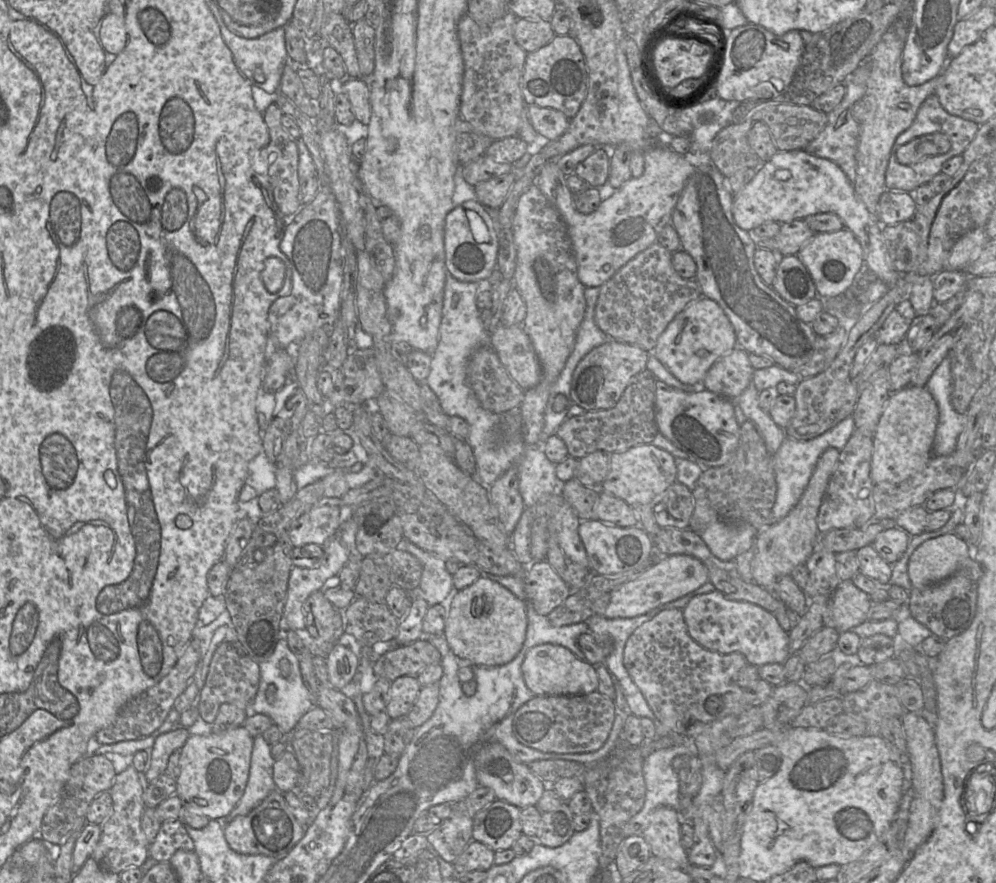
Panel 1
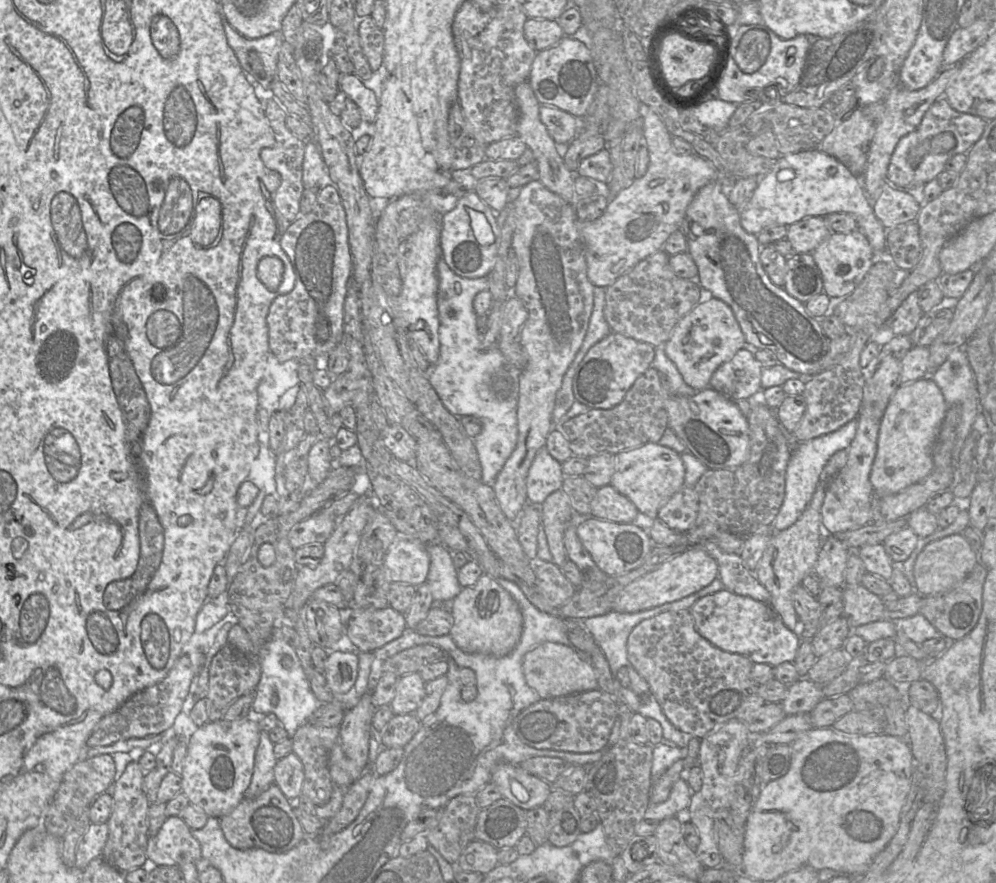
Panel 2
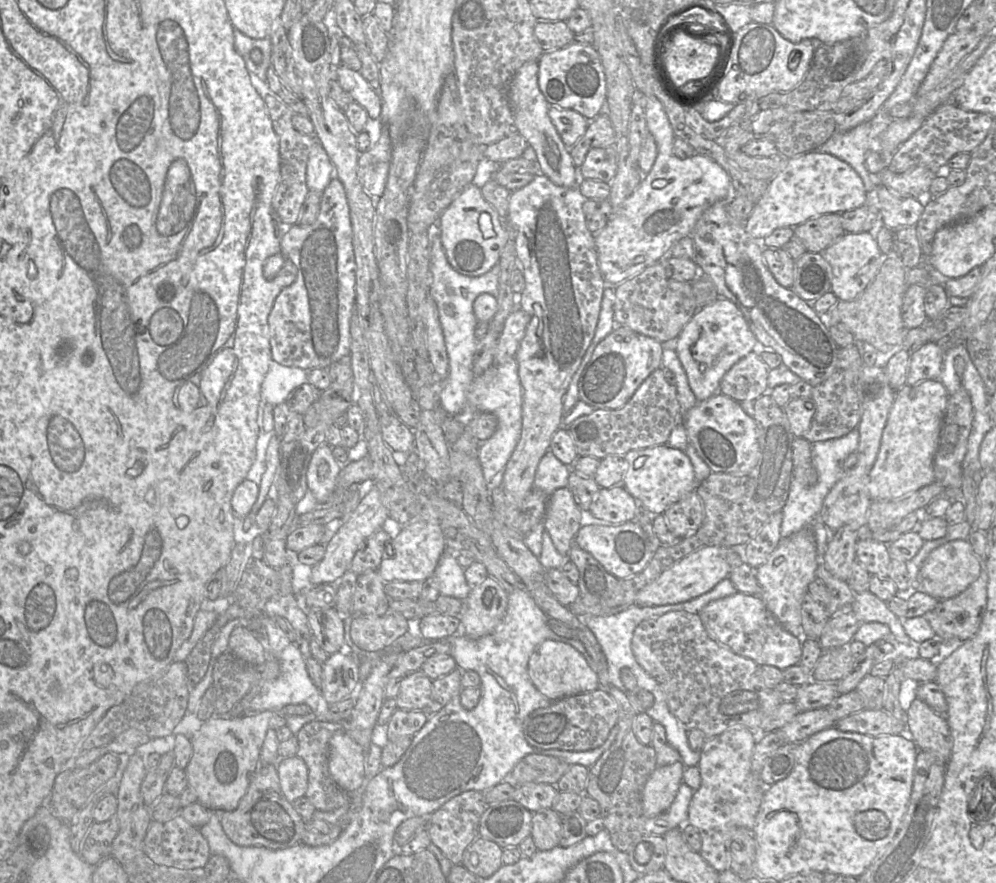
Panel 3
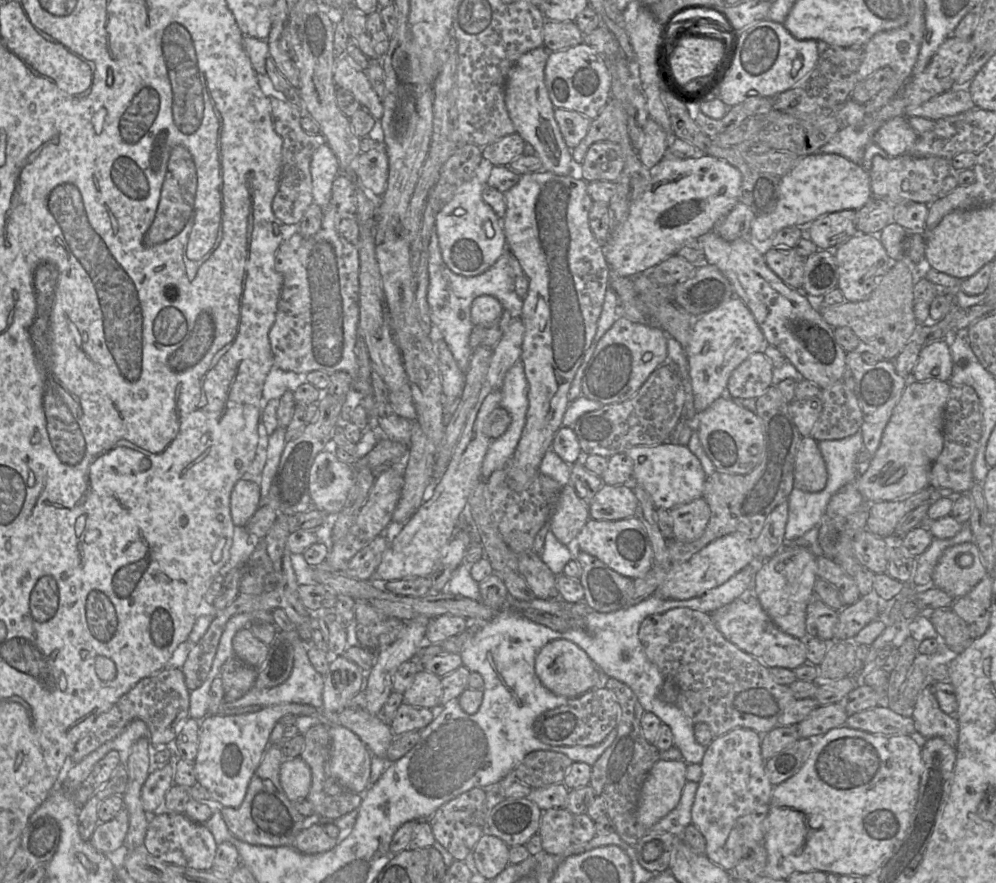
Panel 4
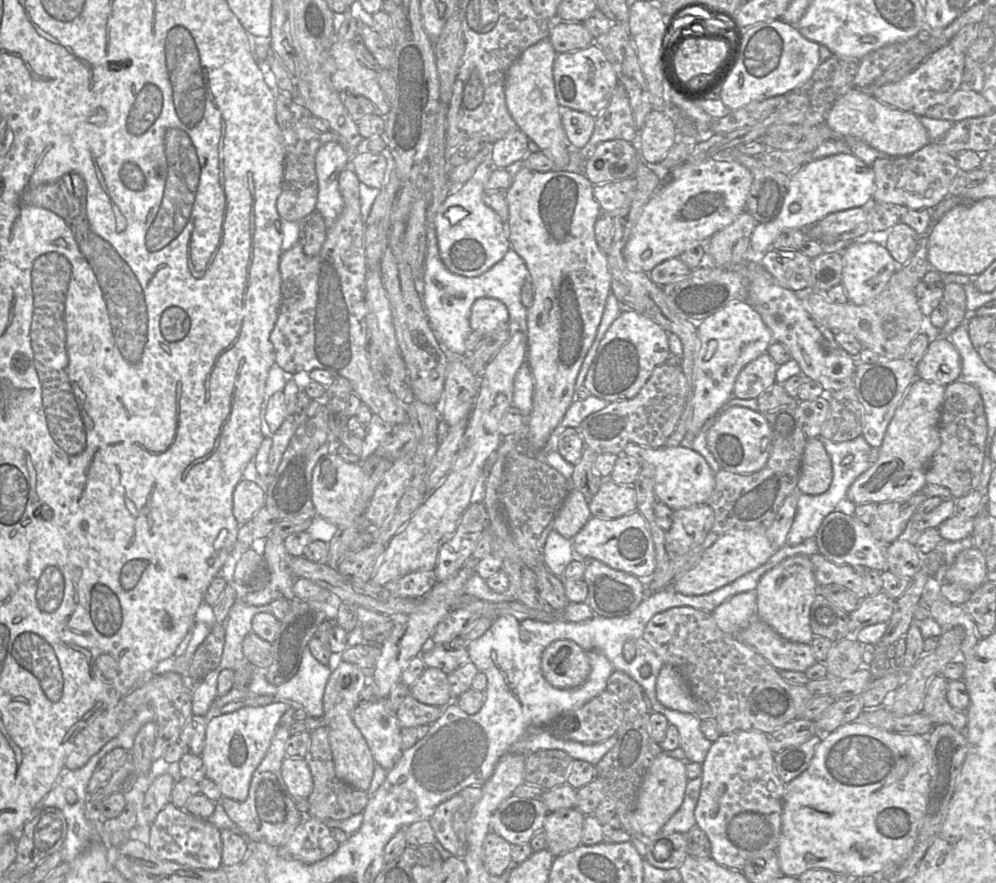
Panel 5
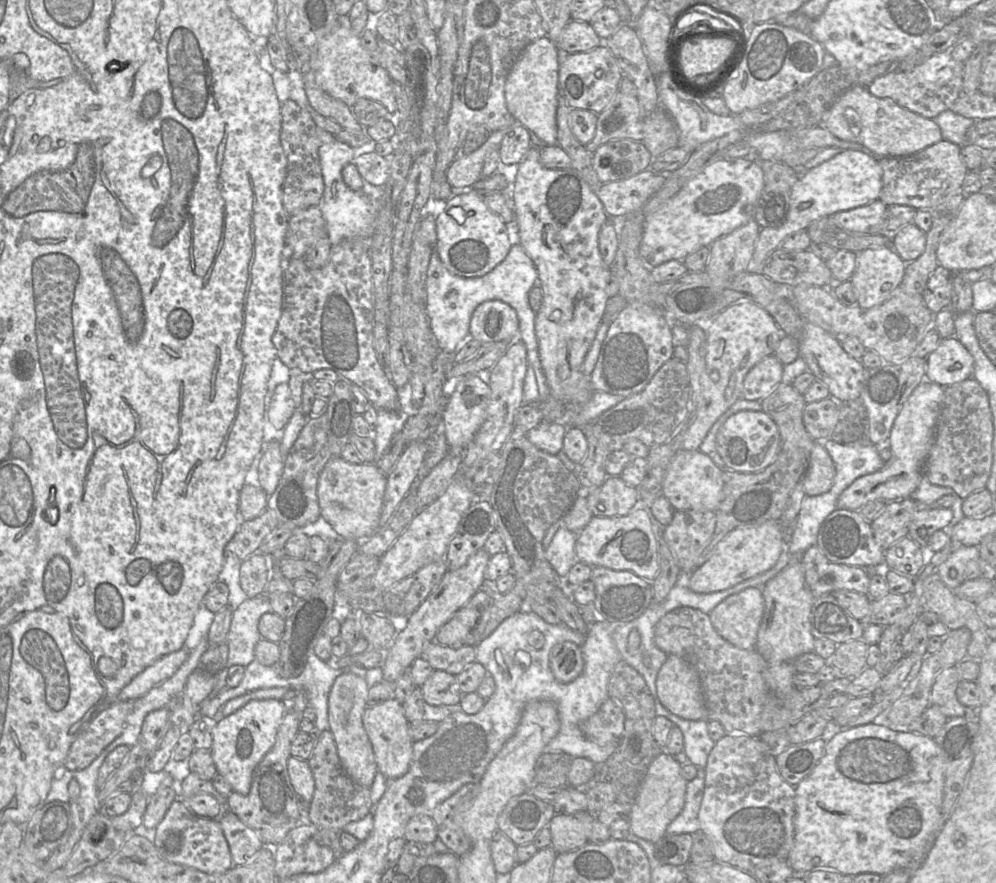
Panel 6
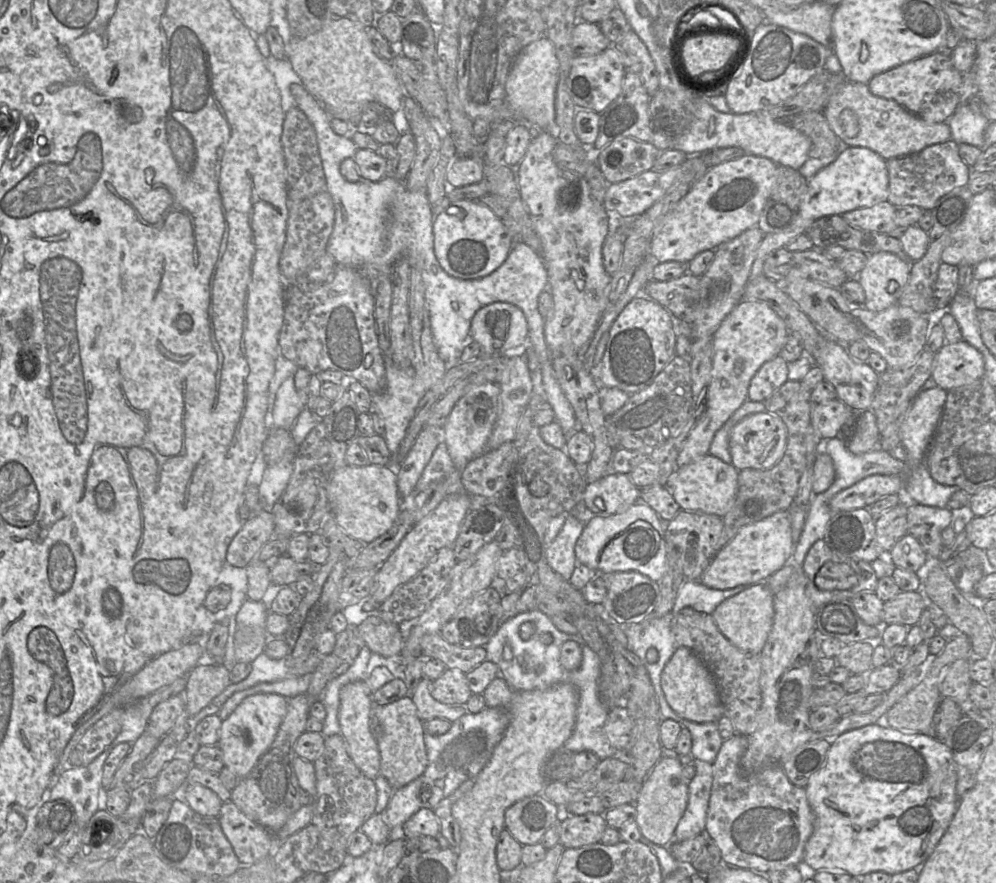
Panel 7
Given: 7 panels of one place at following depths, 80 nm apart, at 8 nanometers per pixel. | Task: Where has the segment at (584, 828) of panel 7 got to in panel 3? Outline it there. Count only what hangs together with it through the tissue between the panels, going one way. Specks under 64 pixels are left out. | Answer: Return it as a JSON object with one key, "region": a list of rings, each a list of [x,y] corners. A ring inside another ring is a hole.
{"region":[[[553,809],[533,813],[531,837],[537,850],[546,851],[559,846],[561,815]]]}

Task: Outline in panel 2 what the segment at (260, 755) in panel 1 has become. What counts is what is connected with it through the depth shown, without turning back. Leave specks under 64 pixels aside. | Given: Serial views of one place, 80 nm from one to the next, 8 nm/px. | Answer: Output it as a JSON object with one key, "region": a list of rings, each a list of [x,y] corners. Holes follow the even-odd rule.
{"region":[[[261,732],[255,753],[253,775],[244,797],[253,798],[275,783],[274,768],[278,760],[274,755],[274,744],[268,732]]]}

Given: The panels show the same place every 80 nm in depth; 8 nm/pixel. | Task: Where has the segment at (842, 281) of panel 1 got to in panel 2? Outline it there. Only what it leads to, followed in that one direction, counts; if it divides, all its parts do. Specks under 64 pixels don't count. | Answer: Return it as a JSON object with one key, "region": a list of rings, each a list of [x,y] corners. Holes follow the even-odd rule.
{"region":[[[859,229],[849,233],[831,233],[811,254],[822,275],[823,293],[830,298],[851,294],[876,260],[876,253]]]}

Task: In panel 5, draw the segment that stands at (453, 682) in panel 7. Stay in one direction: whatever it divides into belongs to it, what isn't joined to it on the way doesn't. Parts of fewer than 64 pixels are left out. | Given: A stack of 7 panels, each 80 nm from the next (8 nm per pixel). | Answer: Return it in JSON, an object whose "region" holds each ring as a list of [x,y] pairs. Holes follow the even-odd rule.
{"region":[[[428,668],[411,686],[410,694],[419,702],[444,708],[454,699],[451,695],[448,675],[438,668]]]}

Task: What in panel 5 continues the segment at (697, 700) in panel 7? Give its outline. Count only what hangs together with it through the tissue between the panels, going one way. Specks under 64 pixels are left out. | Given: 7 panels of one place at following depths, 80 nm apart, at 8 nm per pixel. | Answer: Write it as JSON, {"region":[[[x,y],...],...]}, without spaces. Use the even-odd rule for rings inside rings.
{"region":[[[664,664],[656,680],[657,700],[666,708],[696,714],[698,704],[681,672],[671,664]]]}

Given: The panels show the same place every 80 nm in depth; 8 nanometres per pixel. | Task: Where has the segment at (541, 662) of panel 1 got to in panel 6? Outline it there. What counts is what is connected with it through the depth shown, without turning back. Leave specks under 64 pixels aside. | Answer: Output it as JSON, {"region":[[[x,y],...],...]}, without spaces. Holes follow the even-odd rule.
{"region":[[[570,641],[557,644],[550,651],[549,666],[558,682],[572,682],[584,670],[581,647],[578,647]]]}

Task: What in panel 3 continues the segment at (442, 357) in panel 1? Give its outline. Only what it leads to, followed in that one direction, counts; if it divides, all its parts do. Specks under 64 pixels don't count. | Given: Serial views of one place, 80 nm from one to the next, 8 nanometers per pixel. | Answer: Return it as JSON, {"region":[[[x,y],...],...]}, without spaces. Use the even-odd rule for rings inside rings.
{"region":[[[437,227],[427,232],[430,238],[431,285],[429,294],[437,305],[449,358],[448,375],[438,383],[440,404],[450,415],[492,413],[497,417],[498,426],[495,433],[489,439],[480,441],[478,454],[484,479],[489,484],[496,475],[502,474],[522,432],[522,387],[516,358],[513,357],[502,364],[493,363],[480,376],[475,376],[473,373],[473,359],[479,342],[474,334],[477,319],[473,312],[473,303],[482,293],[497,296],[500,266],[497,263],[481,276],[470,277],[460,274],[447,260]],[[549,449],[541,458],[533,482],[533,488],[550,496],[558,488],[568,487],[571,467],[558,460]]]}

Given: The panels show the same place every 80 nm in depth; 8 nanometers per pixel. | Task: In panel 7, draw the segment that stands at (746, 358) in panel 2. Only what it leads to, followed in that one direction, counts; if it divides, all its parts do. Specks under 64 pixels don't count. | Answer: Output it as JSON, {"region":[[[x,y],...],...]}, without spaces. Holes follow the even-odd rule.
{"region":[[[776,356],[765,362],[752,377],[748,388],[748,399],[763,402],[788,381],[787,362]]]}

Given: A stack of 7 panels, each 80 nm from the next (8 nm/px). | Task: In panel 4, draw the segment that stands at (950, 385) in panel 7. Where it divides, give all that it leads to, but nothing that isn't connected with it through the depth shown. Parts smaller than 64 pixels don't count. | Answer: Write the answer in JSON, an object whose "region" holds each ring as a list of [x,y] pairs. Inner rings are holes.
{"region":[[[936,340],[922,346],[911,376],[917,381],[949,381],[952,369],[953,360],[948,344],[945,340]]]}

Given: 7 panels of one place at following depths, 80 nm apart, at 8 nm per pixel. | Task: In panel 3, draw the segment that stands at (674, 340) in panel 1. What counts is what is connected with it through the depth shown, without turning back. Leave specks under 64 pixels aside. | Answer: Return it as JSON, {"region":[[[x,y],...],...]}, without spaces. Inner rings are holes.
{"region":[[[718,298],[714,303],[698,309],[672,345],[697,402],[719,392],[722,377],[741,358],[750,352],[760,355],[760,350],[765,348],[757,341],[739,308],[725,298]]]}

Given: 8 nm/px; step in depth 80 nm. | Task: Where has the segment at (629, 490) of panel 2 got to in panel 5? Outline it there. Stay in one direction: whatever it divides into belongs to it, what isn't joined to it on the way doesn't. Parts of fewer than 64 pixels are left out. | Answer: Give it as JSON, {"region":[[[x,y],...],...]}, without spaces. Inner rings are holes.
{"region":[[[628,443],[624,454],[634,457],[641,468],[651,465],[655,470],[655,496],[673,511],[693,505],[707,504],[715,487],[715,473],[706,460],[692,448],[681,445],[676,447],[644,447],[636,443]]]}

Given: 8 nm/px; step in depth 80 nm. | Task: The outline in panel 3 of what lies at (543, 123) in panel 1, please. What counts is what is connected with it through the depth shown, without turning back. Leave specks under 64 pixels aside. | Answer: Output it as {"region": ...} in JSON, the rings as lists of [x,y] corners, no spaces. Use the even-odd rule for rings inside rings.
{"region":[[[549,104],[548,115],[568,148],[572,148],[585,134],[589,124],[589,120],[580,113],[552,104]]]}

